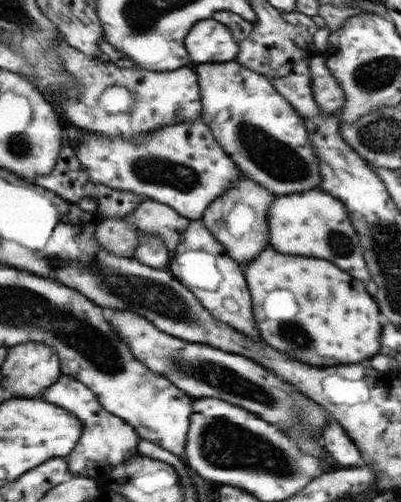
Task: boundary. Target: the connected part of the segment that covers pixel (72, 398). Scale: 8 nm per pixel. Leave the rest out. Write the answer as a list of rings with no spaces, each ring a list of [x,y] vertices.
[[[61,375],[62,377],[38,398],[71,411],[83,421],[84,433],[73,452],[66,457],[70,466],[70,474],[72,477],[97,478],[97,476],[101,476],[101,478],[105,478],[115,466],[135,457],[140,440],[139,431],[131,424],[125,423],[123,418],[116,417],[105,410],[105,407],[99,402],[97,393],[93,392],[86,384],[71,378],[71,375]]]

